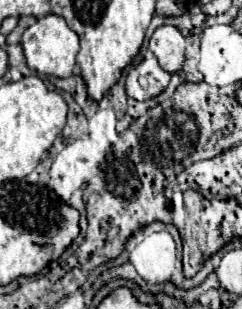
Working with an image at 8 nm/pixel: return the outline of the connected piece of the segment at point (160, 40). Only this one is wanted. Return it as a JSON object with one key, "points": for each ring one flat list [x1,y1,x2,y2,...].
{"points":[[164,25,154,31,148,49,156,55,160,67,168,73,178,73,184,65,184,37,176,27]]}

